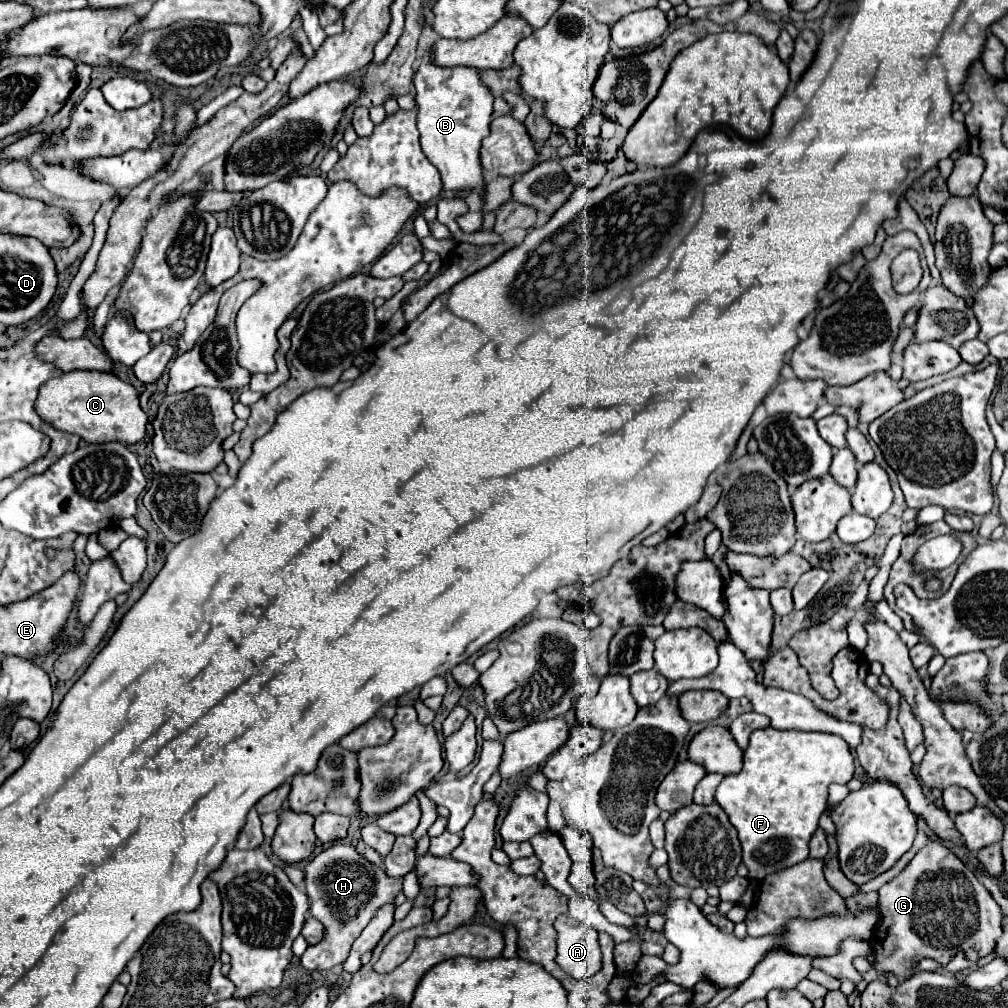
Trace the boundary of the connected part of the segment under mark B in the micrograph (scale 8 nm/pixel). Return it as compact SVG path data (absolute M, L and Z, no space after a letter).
M429 50L421 56L421 64L413 78L415 86L415 102L417 102L417 128L421 134L421 148L429 162L439 170L443 188L445 190L477 190L483 192L483 178L481 178L481 162L479 162L479 148L481 140L489 134L489 122L493 114L493 94L481 82L477 68L441 68L433 64L433 56Z

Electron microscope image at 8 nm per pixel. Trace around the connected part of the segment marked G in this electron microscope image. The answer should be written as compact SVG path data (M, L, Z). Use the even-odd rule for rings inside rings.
M937 840L925 844L899 876L879 888L879 908L881 922L869 944L875 954L873 968L883 980L887 974L907 980L923 958L949 964L957 952L963 952L965 958L977 962L993 952L1001 936L1003 914L999 904L977 882L975 872Z

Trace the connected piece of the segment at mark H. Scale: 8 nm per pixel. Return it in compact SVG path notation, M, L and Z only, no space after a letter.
M333 844L305 866L303 886L311 902L311 916L325 924L325 936L321 938L321 942L309 946L301 956L301 966L313 972L333 968L347 960L351 944L371 922L377 910L385 904L391 904L395 896L403 892L403 878L385 876L385 868L369 862L351 844Z

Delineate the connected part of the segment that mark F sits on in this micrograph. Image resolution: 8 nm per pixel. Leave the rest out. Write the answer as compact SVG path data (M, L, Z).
M763 728L763 730L755 730L751 734L751 740L749 740L749 748L745 750L743 754L743 768L741 772L737 774L729 774L723 778L723 782L719 784L717 788L717 794L715 794L715 802L727 812L729 816L729 822L737 828L739 832L739 840L741 840L741 846L743 846L743 864L749 868L749 878L751 880L763 880L767 874L771 872L779 872L783 868L789 868L797 862L803 862L807 856L809 856L809 838L813 836L813 832L817 830L817 820L819 816L823 814L823 810L827 808L827 788L829 784L833 782L839 782L839 784L847 784L851 778L853 778L853 756L851 752L847 750L847 742L837 736L837 734L829 734L829 732L799 732L799 730L775 730L775 728Z

